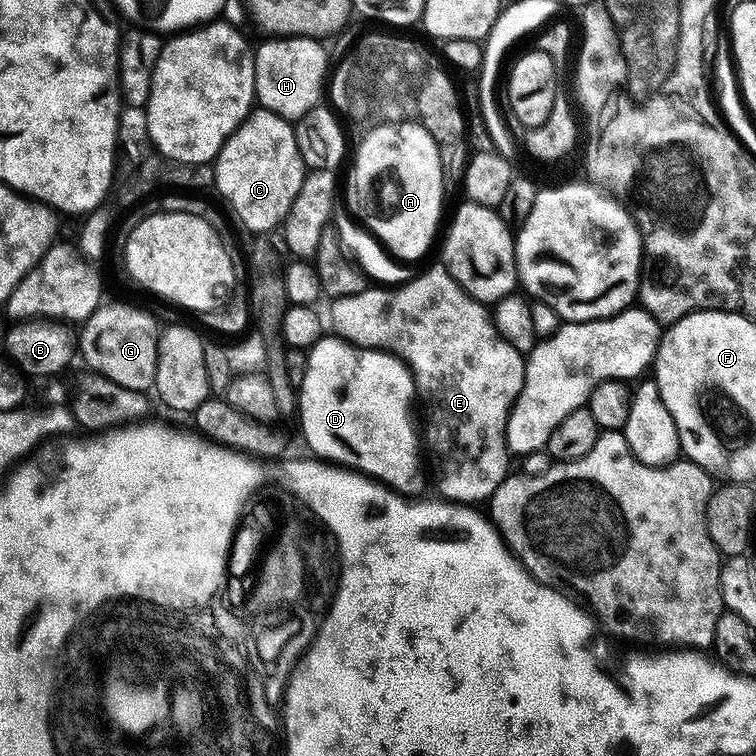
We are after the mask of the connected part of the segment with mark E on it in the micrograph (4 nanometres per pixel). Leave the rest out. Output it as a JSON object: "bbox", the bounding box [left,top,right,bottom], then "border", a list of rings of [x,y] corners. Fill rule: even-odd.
{"bbox":[331,266,526,506],"border":[[[443,266],[428,268],[420,277],[408,279],[399,286],[369,286],[366,290],[362,290],[362,294],[350,294],[346,298],[335,298],[331,304],[331,331],[335,335],[339,336],[341,340],[348,341],[349,344],[357,344],[359,348],[377,348],[380,352],[391,352],[392,355],[403,360],[406,367],[412,371],[412,381],[416,384],[419,399],[421,401],[429,400],[432,403],[428,408],[428,436],[430,439],[436,440],[432,444],[432,468],[436,471],[436,488],[440,491],[437,493],[449,502],[469,506],[479,505],[481,503],[479,500],[487,501],[492,497],[494,490],[498,490],[501,482],[510,475],[510,468],[508,468],[510,453],[506,442],[506,428],[514,402],[522,390],[526,356],[525,353],[514,350],[514,346],[510,346],[510,342],[506,342],[506,338],[502,338],[502,334],[498,334],[491,311],[479,300],[473,298]]]}

